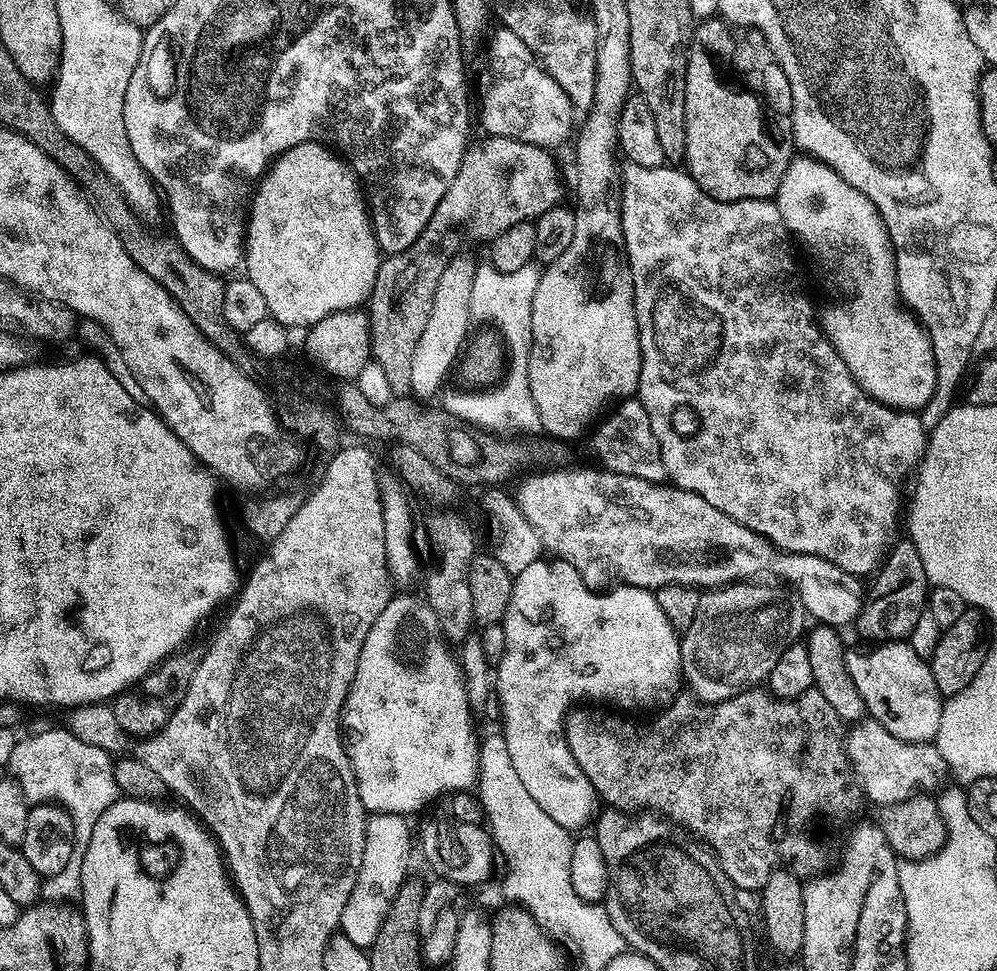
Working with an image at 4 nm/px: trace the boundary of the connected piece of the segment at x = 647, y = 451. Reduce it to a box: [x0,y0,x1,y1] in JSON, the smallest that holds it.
[591,398,668,482]

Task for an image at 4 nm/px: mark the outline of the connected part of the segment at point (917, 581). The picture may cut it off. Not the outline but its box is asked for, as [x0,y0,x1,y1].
[854,538,930,642]

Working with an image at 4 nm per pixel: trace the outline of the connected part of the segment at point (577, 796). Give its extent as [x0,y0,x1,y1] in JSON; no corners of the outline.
[494,558,682,830]

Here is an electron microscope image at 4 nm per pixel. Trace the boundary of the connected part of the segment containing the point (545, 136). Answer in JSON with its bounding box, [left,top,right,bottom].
[480,26,574,150]

